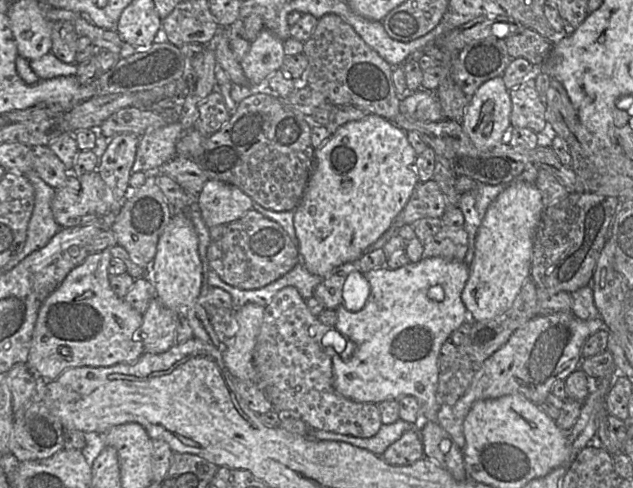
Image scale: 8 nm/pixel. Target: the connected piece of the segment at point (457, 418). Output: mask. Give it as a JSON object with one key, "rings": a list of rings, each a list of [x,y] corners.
{"rings":[[[572,312],[540,315],[529,320],[484,361],[463,396],[452,405],[440,406],[436,421],[458,447],[463,449],[465,446],[463,422],[476,401],[519,394],[535,404],[544,402],[555,382],[565,381],[579,368],[585,341],[600,329],[606,329],[600,317],[585,321],[578,319]]]}

